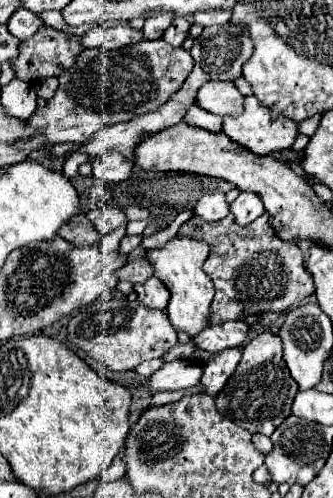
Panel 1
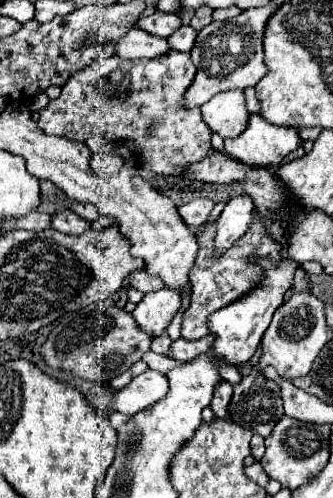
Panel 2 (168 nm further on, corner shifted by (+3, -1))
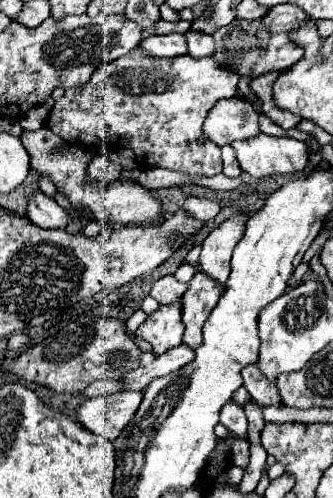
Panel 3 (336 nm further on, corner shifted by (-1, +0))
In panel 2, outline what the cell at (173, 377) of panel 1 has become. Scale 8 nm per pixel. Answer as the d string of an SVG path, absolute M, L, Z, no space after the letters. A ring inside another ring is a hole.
M148 369L136 379L132 379L124 389L120 389L110 401L110 405L100 413L100 417L108 419L114 413L122 413L130 417L146 409L146 405L152 405L154 401L158 401L162 393L166 393L166 375Z

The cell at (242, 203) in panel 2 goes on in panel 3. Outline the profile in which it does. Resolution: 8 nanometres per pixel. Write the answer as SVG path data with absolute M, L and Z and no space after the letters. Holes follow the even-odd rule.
M234 214L218 228L214 228L204 240L204 248L200 254L202 272L218 280L222 286L226 284L226 278L230 274L230 256L234 246L242 238L242 228L246 228L246 220L248 214Z

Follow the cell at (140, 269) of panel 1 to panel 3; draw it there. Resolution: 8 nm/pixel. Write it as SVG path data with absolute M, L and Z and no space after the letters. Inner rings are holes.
M162 276L152 284L150 296L160 304L172 304L186 292L186 284L178 284L174 276Z

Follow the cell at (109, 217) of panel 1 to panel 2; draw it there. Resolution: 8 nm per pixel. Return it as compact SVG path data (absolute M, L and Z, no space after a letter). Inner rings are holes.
M62 209L62 211L58 211L58 213L52 215L50 227L56 229L56 231L60 231L60 233L66 233L66 235L78 235L78 233L90 229L90 221L84 221L82 217L74 215L68 209Z

